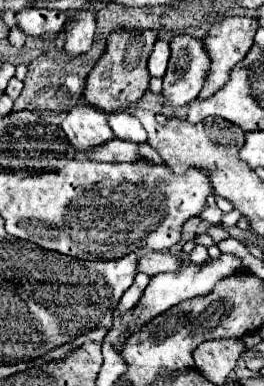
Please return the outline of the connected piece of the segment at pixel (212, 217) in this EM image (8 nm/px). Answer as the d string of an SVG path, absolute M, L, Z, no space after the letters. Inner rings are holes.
M206 203L206 207L204 207L204 211L198 215L202 221L208 221L210 225L216 225L216 223L220 223L220 219L222 219L222 211L216 207L216 205L208 205Z

